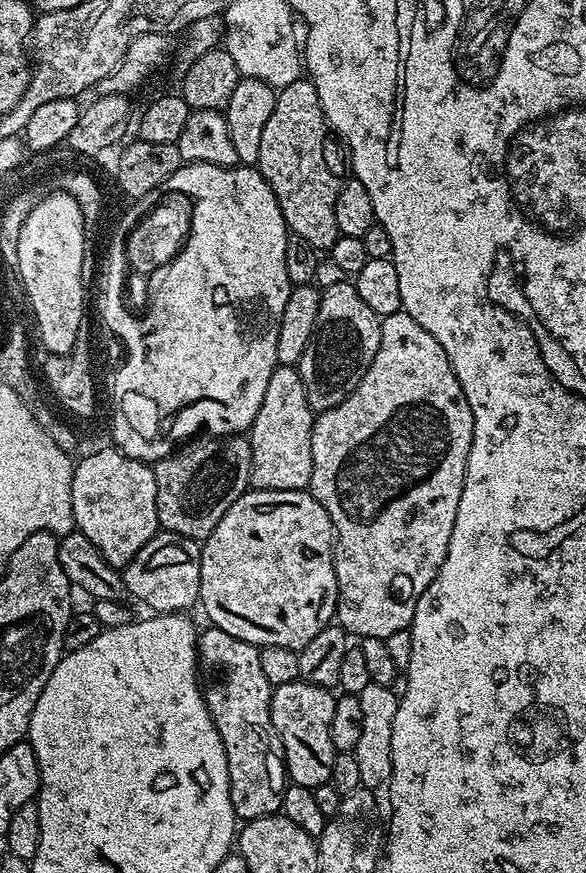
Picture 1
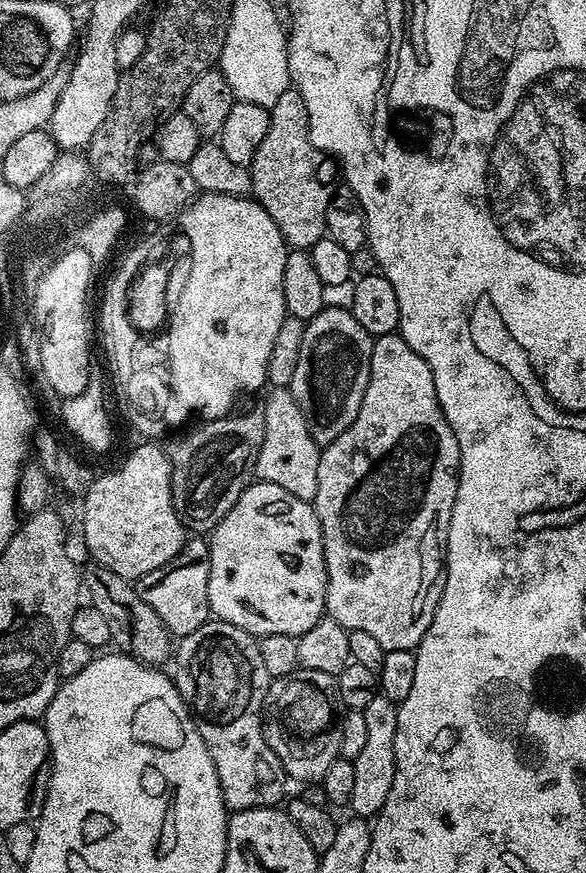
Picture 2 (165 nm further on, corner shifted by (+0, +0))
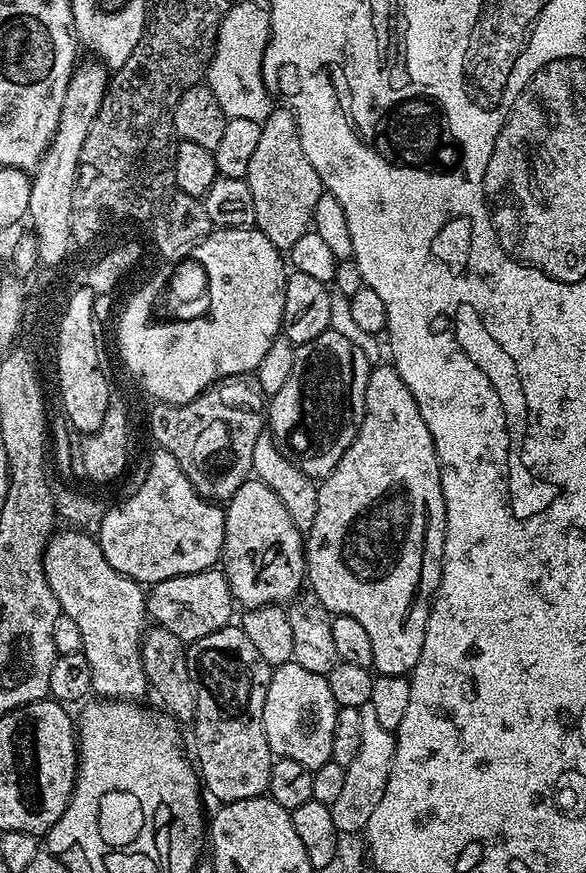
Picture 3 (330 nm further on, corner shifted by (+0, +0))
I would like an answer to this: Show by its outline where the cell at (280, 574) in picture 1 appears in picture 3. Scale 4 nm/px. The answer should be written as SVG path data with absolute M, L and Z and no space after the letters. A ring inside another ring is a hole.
M250 478L234 490L232 499L226 504L226 535L224 537L224 554L222 571L228 579L233 601L237 605L244 604L245 609L261 608L267 604L287 605L301 595L306 584L308 564L304 560L305 533L294 526L294 518L290 518L286 506L282 506L282 498L270 490L261 480Z

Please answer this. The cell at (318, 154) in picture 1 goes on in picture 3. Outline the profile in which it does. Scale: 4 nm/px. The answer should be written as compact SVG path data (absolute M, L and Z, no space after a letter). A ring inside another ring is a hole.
M273 107L260 129L262 134L258 137L254 155L250 157L250 170L246 177L250 194L254 197L255 227L274 242L281 254L288 254L294 242L312 228L314 206L318 206L318 198L322 198L324 183L318 178L318 170L310 166L306 150L302 150L296 116L291 107Z

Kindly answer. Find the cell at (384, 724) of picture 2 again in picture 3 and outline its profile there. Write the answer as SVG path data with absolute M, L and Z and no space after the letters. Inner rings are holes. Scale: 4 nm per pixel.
M364 704L359 709L362 714L362 746L354 762L346 766L346 782L342 786L342 794L338 802L330 806L334 826L339 833L363 833L367 829L370 814L374 814L378 802L382 802L382 794L386 794L386 782L390 778L390 770L396 753L395 735L378 722L378 717L374 714L374 706Z

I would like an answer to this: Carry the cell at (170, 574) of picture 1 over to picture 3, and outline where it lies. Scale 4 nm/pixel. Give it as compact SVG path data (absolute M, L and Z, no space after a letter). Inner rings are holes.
M216 566L194 574L166 578L151 585L146 592L146 603L148 616L156 619L153 621L159 627L170 630L174 638L183 640L185 645L193 644L198 638L206 638L206 634L214 634L233 623L232 591L223 571Z

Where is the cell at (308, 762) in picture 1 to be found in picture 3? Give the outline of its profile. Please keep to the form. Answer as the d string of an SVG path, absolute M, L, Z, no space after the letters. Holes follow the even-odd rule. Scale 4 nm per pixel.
M291 662L273 667L270 686L266 690L266 702L262 706L262 722L266 730L266 742L277 757L294 758L294 762L302 762L302 766L313 770L322 767L332 758L337 711L327 676L310 674L310 670L302 670L302 666Z

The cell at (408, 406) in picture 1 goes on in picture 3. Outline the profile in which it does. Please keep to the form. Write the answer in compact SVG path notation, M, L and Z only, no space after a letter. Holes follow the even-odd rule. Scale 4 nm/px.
M380 362L369 371L368 381L366 382L366 402L364 403L364 421L358 430L358 434L354 438L354 442L346 450L346 454L342 454L342 458L338 462L338 466L334 466L334 470L325 476L318 484L318 514L314 518L314 526L310 526L310 530L306 533L306 543L304 545L304 560L308 564L308 575L306 584L310 591L316 595L322 602L322 606L326 606L326 610L338 616L349 616L356 619L364 629L370 634L370 642L374 645L374 662L372 668L381 676L408 676L412 671L412 667L418 662L418 658L422 654L422 642L426 638L426 626L428 625L428 615L432 609L432 598L436 595L436 587L440 585L440 575L442 574L442 566L444 565L444 539L446 538L446 506L444 505L444 495L442 494L442 482L440 481L440 463L438 462L438 454L434 450L434 438L430 438L430 429L426 427L426 418L422 418L422 410L418 410L418 402L414 400L414 394L410 394L410 390L406 386L406 382L402 382L402 378L392 367L391 363Z

